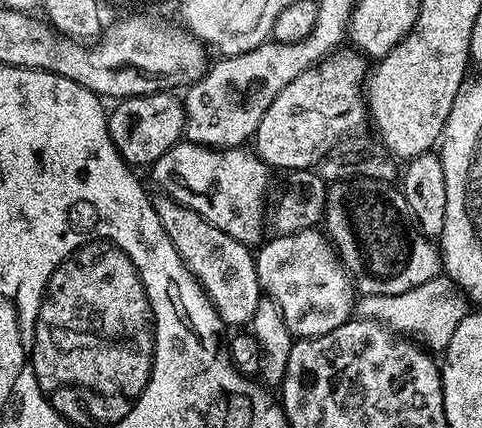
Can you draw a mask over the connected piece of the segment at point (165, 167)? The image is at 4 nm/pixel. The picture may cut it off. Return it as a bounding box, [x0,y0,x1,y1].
[149,141,273,248]

